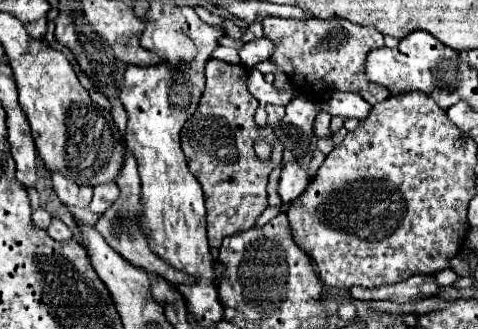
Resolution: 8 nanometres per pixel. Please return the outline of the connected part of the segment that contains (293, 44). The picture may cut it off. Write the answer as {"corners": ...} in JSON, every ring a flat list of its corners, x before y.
{"corners":[[267,17,263,19,265,37,275,43,275,51,271,53,271,63,277,65,281,73,289,77,293,87,307,97,313,97,315,85,319,81,333,83,337,91,353,91,365,97,371,105,385,101,391,97,387,87,377,87,377,83,367,81,365,62,367,51,383,47,383,35,375,27,363,27,349,21,319,21,319,19,281,19]]}

